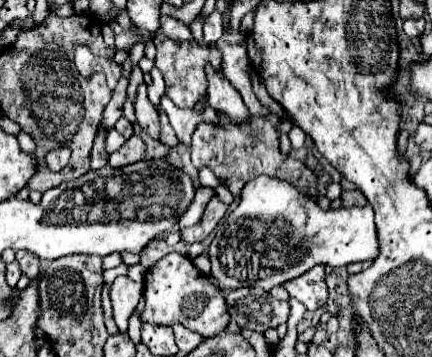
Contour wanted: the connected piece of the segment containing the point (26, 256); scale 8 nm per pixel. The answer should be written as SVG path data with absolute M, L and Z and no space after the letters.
M18 250L16 252L16 260L22 268L22 274L26 274L30 280L34 280L38 276L38 268L40 268L40 260L36 254L30 254L26 250Z

